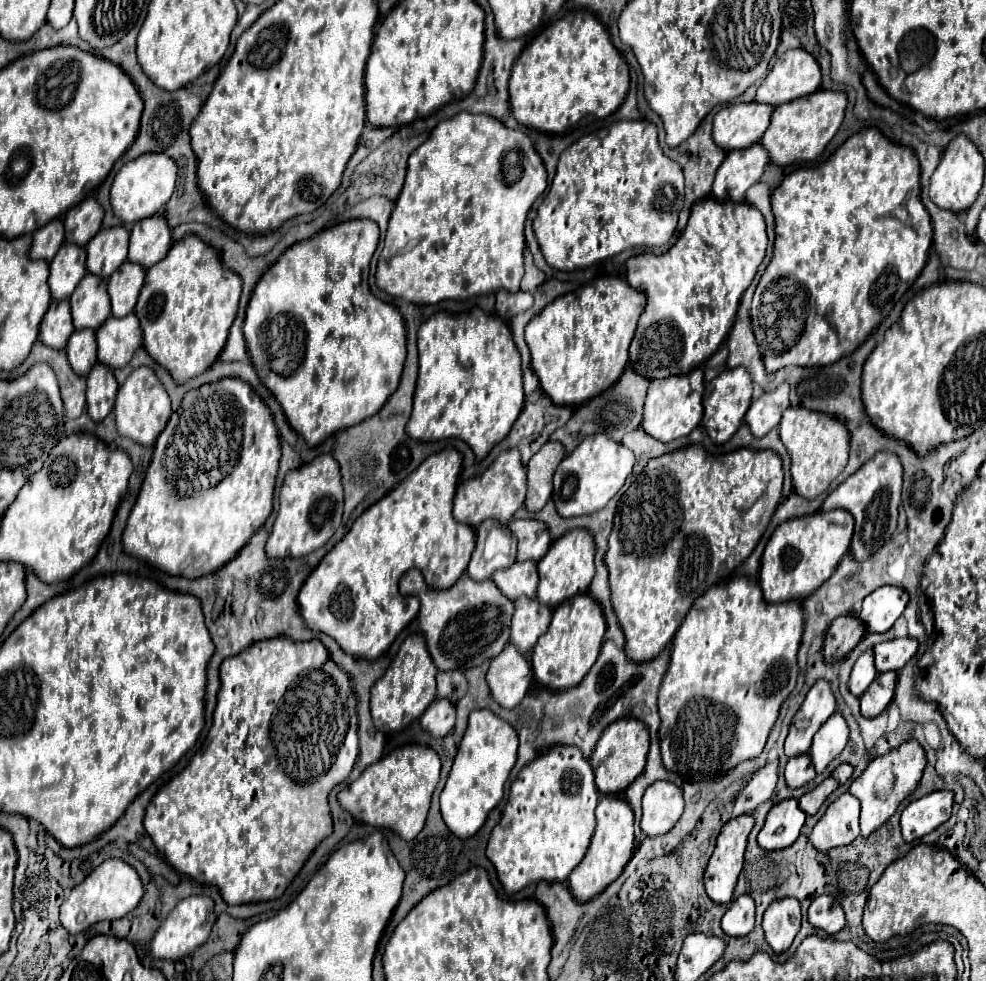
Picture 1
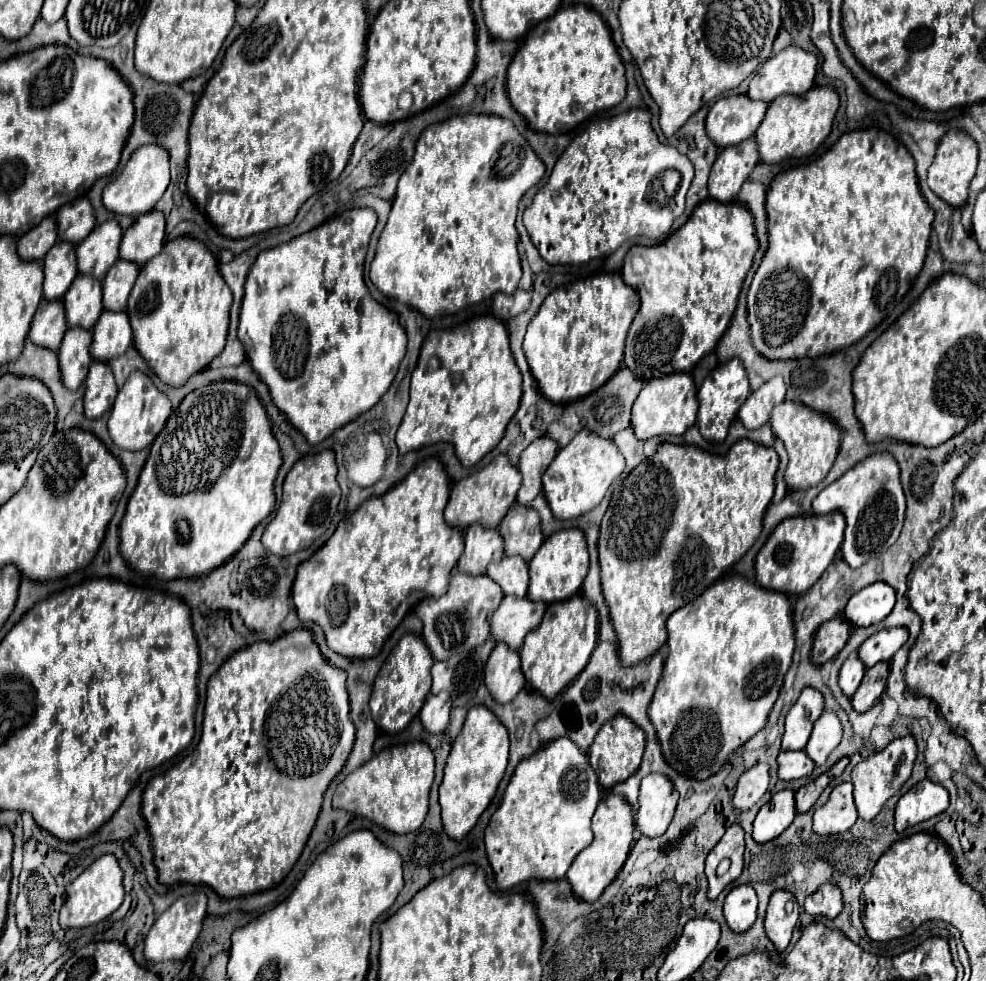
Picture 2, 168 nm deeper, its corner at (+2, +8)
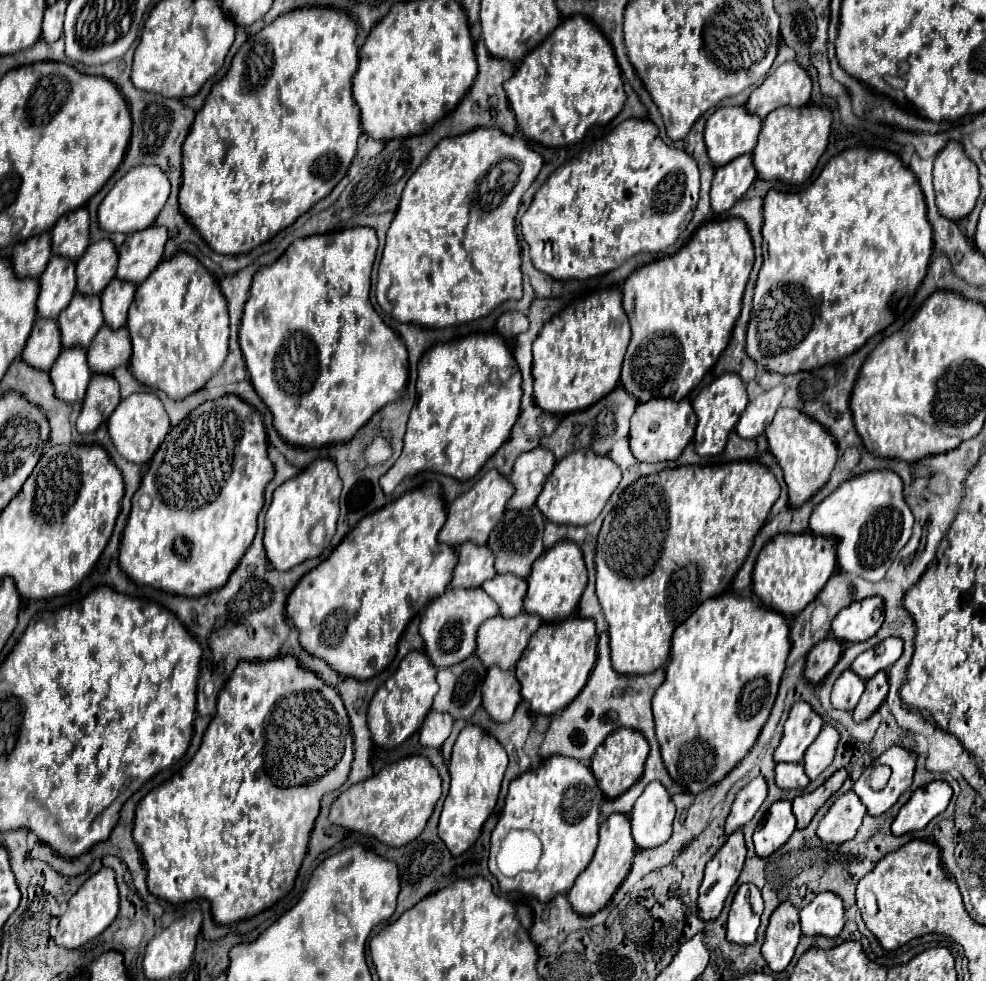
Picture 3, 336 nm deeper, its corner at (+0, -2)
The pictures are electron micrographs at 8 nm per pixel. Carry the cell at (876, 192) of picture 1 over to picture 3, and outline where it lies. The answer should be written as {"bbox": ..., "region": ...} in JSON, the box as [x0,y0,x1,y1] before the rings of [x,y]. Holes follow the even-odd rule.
{"bbox":[746,146,932,374],"region":[[[854,146],[848,148],[840,154],[836,154],[820,172],[820,176],[814,180],[810,188],[804,192],[796,194],[786,194],[786,192],[776,192],[770,190],[764,198],[764,226],[762,226],[762,236],[764,236],[764,264],[760,268],[758,280],[756,280],[756,290],[754,290],[754,304],[752,304],[752,318],[748,324],[748,338],[746,338],[746,354],[760,366],[764,366],[768,372],[778,372],[778,374],[796,374],[800,370],[810,370],[818,366],[826,366],[832,362],[838,362],[842,358],[852,356],[856,350],[860,350],[868,338],[874,334],[882,332],[888,328],[908,306],[908,302],[914,298],[916,290],[920,288],[930,254],[932,254],[932,226],[926,218],[926,204],[924,204],[924,194],[916,182],[916,176],[910,172],[904,162],[886,150],[870,150],[864,146]]]}

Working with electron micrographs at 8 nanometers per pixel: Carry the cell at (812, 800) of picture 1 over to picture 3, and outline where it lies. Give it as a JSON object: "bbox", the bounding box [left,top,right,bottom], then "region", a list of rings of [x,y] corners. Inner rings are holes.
{"bbox":[792,782,836,828],"region":[[[824,782],[820,788],[816,788],[810,794],[802,794],[798,798],[792,800],[794,806],[794,814],[796,814],[796,826],[798,828],[806,828],[810,824],[810,820],[814,818],[814,814],[820,810],[820,806],[834,794],[836,790],[832,790],[830,782]]]}

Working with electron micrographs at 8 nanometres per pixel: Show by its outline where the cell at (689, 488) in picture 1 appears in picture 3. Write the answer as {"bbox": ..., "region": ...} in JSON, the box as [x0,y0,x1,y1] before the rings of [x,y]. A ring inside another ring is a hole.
{"bbox":[596,460,780,676],"region":[[[750,460],[720,466],[678,466],[654,476],[638,478],[622,494],[606,516],[596,546],[596,596],[608,622],[612,668],[624,676],[642,676],[658,670],[670,656],[672,632],[706,598],[726,590],[724,576],[734,576],[746,560],[754,536],[768,518],[772,504],[780,496],[774,474]]]}

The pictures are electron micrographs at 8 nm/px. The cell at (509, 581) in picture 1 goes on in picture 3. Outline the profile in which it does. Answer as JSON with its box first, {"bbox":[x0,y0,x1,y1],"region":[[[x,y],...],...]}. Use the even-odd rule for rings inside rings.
{"bbox":[482,574,528,618],"region":[[[498,574],[492,580],[486,580],[482,588],[494,602],[498,602],[500,616],[512,618],[522,612],[522,600],[528,588],[526,580],[514,574]]]}

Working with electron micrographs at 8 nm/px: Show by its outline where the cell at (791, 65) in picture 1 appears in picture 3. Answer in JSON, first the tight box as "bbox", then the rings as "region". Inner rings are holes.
{"bbox":[746,62,812,118],"region":[[[798,62],[778,66],[758,88],[752,90],[746,110],[766,118],[780,106],[804,106],[810,100],[812,80]]]}

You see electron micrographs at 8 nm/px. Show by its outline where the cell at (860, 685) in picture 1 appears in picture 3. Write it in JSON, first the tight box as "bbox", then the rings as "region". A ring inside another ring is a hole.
{"bbox":[832,670,864,710],"region":[[[844,670],[832,688],[832,708],[854,710],[864,692],[864,682],[850,670]]]}

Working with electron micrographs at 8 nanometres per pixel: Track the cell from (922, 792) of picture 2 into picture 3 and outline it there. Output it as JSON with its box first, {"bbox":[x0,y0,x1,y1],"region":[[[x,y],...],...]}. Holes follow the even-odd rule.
{"bbox":[892,780,952,836],"region":[[[934,780],[918,788],[912,798],[900,808],[892,822],[892,832],[902,836],[912,830],[922,830],[932,818],[942,814],[952,798],[952,788],[946,780]]]}

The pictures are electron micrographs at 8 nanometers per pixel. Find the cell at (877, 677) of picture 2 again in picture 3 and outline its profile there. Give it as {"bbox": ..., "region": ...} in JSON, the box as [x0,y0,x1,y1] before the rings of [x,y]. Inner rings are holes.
{"bbox":[852,670,888,722],"region":[[[882,670],[882,672],[876,672],[870,680],[866,680],[866,690],[864,690],[858,706],[852,712],[854,720],[862,722],[868,716],[872,716],[880,708],[880,704],[884,702],[886,694],[888,694],[888,676]]]}

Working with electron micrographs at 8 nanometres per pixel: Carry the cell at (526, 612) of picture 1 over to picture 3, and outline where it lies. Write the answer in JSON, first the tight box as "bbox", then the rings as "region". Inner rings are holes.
{"bbox":[476,612,542,670],"region":[[[520,612],[514,618],[494,616],[478,628],[476,656],[484,668],[498,666],[512,670],[520,660],[530,636],[542,626],[542,620],[534,614]]]}

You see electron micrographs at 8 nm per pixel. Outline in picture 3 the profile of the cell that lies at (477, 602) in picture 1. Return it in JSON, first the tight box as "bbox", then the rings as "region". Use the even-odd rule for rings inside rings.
{"bbox":[420,588,498,670],"region":[[[448,588],[442,596],[434,598],[426,606],[422,616],[420,636],[424,640],[426,656],[438,670],[466,660],[476,650],[478,626],[496,614],[498,614],[498,604],[482,588],[470,588],[470,590]]]}

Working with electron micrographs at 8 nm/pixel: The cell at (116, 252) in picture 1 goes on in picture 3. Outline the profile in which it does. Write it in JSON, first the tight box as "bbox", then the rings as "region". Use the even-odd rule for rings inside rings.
{"bbox":[76,240,118,294],"region":[[[110,240],[90,244],[76,262],[78,292],[80,294],[102,294],[106,284],[114,278],[118,266],[118,252]]]}

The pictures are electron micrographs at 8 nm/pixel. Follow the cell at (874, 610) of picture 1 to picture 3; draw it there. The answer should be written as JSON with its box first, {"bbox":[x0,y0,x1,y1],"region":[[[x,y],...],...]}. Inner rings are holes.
{"bbox":[832,598,884,642],"region":[[[864,598],[840,610],[832,620],[832,634],[840,642],[864,642],[872,638],[884,622],[880,598]]]}

